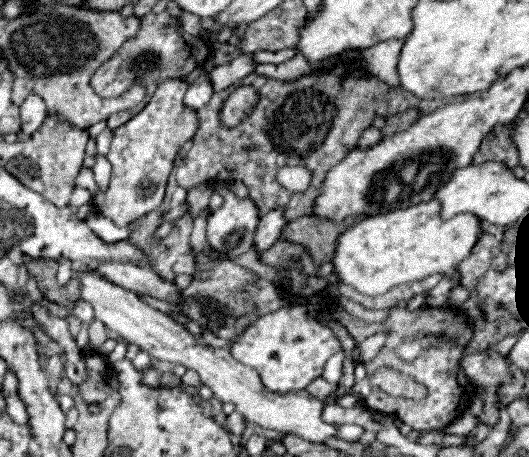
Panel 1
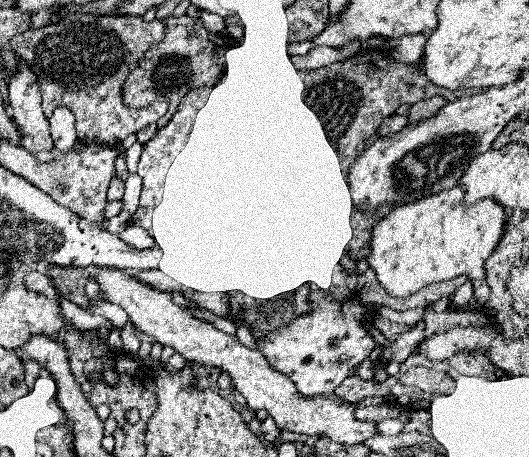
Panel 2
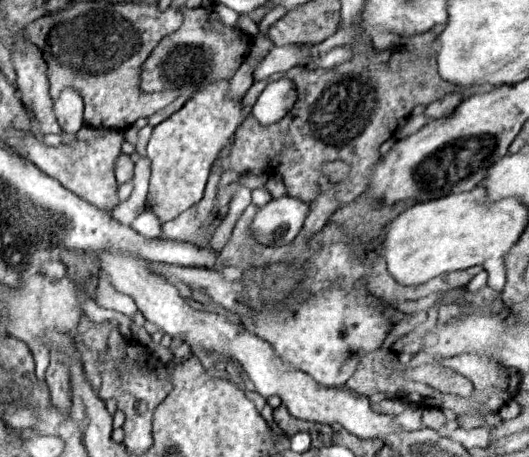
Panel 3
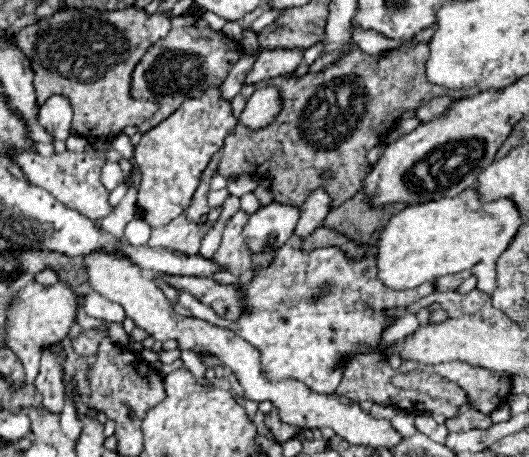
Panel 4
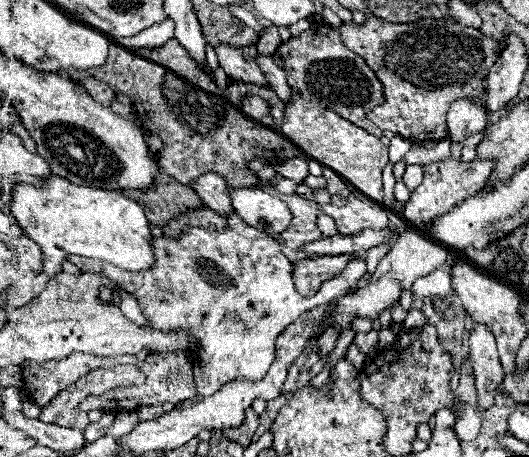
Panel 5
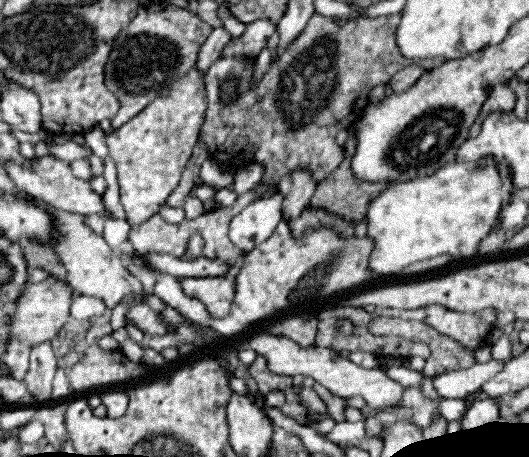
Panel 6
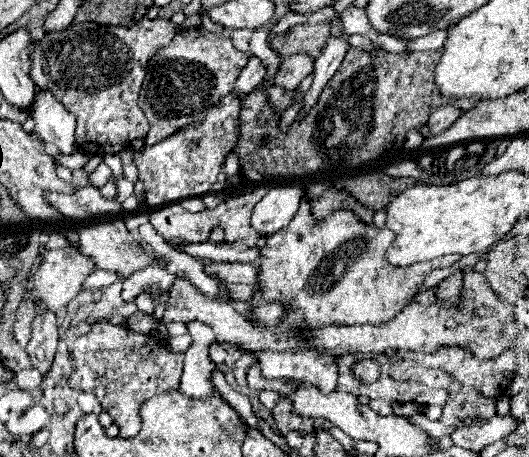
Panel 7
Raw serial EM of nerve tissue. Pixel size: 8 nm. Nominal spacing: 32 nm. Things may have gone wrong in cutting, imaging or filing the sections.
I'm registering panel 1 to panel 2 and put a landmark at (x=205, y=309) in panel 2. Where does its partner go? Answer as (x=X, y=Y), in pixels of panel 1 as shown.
(x=170, y=307)

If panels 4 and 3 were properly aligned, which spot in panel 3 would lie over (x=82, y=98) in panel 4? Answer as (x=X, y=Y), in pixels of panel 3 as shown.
(x=94, y=89)

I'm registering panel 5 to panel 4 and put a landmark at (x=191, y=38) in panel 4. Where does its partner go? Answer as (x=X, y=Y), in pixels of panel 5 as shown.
(x=321, y=49)

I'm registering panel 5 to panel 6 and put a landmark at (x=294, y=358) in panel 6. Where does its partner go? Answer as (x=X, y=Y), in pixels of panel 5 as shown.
(x=217, y=409)

